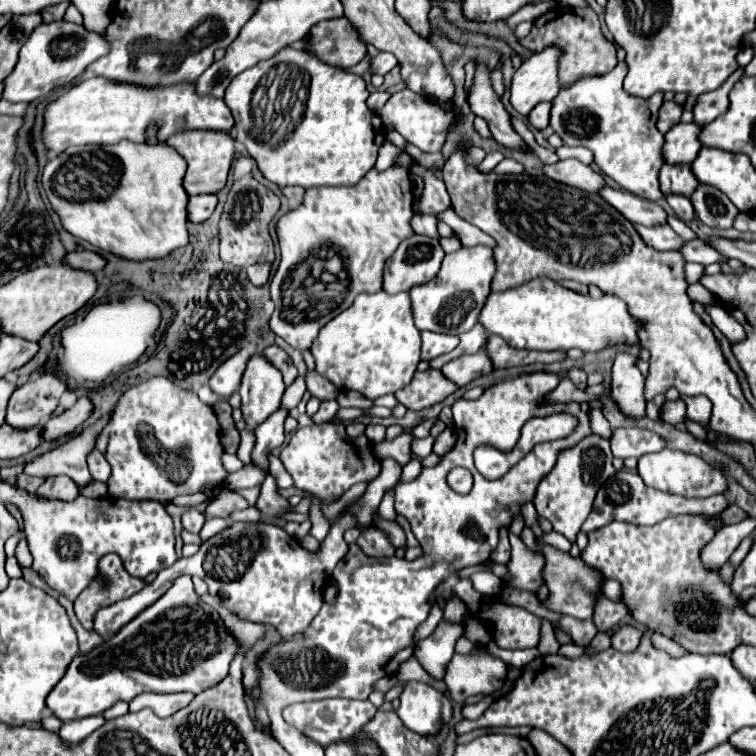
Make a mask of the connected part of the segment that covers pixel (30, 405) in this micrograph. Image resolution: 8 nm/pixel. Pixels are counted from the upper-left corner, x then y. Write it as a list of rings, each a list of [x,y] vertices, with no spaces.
[[[42,374],[26,382],[10,398],[6,422],[14,424],[16,428],[44,424],[56,410],[58,400],[66,390],[66,380],[56,374]]]

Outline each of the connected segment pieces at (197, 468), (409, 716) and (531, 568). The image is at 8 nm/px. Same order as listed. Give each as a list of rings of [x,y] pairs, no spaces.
[[[150,378],[134,388],[130,388],[112,410],[114,416],[98,438],[96,448],[104,454],[112,466],[112,476],[108,480],[108,496],[126,500],[158,500],[168,502],[180,494],[200,492],[204,484],[222,484],[228,472],[222,466],[222,446],[220,446],[220,424],[210,406],[198,400],[196,392],[182,390],[166,378]]]
[[[408,682],[400,696],[400,708],[396,714],[412,732],[420,736],[434,736],[442,724],[452,720],[452,704],[430,684]]]
[[[510,534],[510,544],[512,544],[512,558],[508,562],[510,580],[504,584],[512,588],[536,592],[544,584],[544,578],[542,578],[544,556],[530,552],[524,546],[524,542],[514,534]]]

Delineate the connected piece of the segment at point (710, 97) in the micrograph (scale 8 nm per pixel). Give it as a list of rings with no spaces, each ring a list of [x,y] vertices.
[[[742,68],[738,72],[734,72],[734,76],[730,76],[730,80],[726,80],[726,84],[722,84],[722,88],[716,88],[714,92],[706,92],[706,96],[702,96],[702,100],[698,100],[698,108],[694,108],[694,122],[706,126],[728,110],[728,104],[730,104],[728,92],[740,74],[742,74]]]

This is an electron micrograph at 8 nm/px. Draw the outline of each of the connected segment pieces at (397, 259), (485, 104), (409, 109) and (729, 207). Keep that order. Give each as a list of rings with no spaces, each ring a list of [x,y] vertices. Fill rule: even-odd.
[[[418,234],[406,238],[386,260],[382,290],[392,296],[430,282],[438,274],[442,258],[444,250],[436,238]]]
[[[486,64],[476,66],[474,82],[468,90],[468,104],[476,116],[482,116],[490,124],[490,132],[506,148],[524,148],[524,140],[514,132],[510,116],[504,110],[500,96],[492,88],[490,68]]]
[[[408,88],[392,94],[390,100],[384,104],[384,108],[378,110],[376,114],[380,116],[384,126],[392,126],[396,132],[400,132],[410,144],[418,146],[422,152],[440,152],[450,126],[456,122],[454,108],[450,112],[442,112],[438,104],[428,104],[426,98],[410,92]]]
[[[698,186],[690,196],[696,216],[712,228],[732,228],[738,208],[716,186]]]

